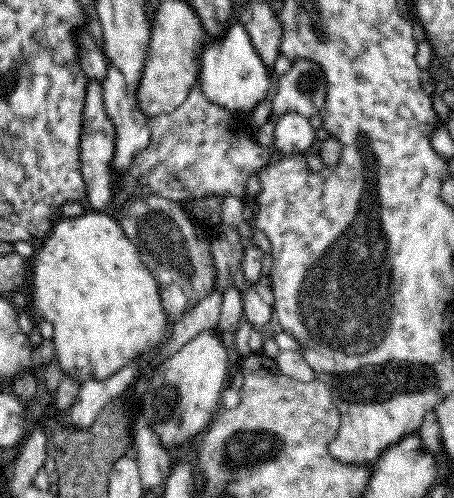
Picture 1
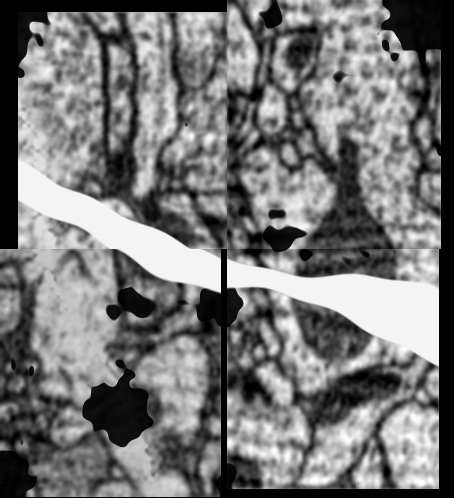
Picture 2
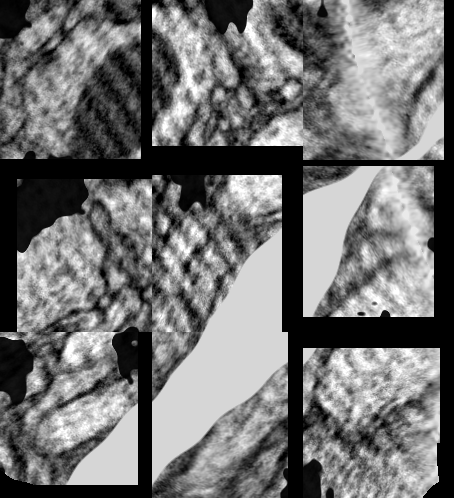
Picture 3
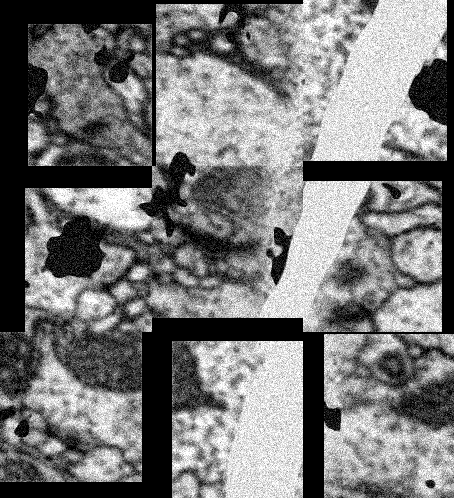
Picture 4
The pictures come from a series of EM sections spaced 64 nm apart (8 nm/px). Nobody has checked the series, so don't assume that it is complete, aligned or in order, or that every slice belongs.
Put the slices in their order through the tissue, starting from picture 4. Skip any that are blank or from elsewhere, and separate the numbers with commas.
4, 1, 2, 3

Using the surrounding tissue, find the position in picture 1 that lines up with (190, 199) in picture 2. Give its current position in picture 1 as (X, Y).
(168, 204)

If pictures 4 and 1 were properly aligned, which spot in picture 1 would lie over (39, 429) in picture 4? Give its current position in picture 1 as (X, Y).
(453, 342)

